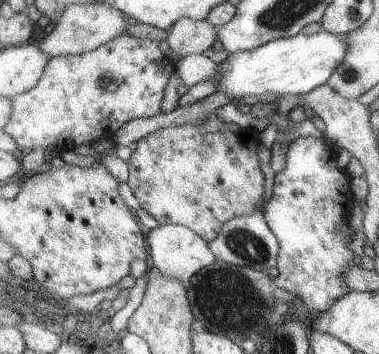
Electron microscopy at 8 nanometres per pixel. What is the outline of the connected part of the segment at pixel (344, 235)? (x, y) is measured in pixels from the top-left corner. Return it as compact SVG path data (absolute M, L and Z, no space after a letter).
M317 136L295 140L289 146L289 166L285 168L285 172L277 174L271 196L263 208L271 230L277 234L281 242L281 254L279 254L279 266L277 266L279 276L275 278L275 286L299 296L305 302L309 314L313 316L311 326L315 326L317 318L321 318L321 314L331 310L339 302L339 298L353 292L353 288L345 280L345 274L349 272L353 262L357 262L357 256L359 256L349 248L349 244L355 238L355 230L349 226L349 212L357 202L357 198L351 192L353 176L349 176L347 170L339 168L337 152L339 148L327 146L323 138L317 138Z

